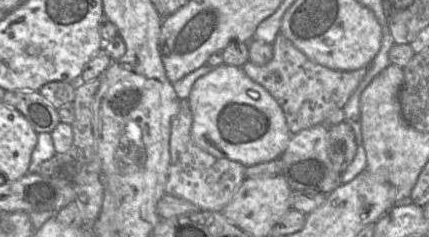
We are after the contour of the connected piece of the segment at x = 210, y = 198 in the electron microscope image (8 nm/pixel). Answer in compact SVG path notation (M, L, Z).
M181 100L180 111L171 125L170 163L165 194L183 198L202 211L221 211L246 179L244 165L217 158L198 147L192 139L193 115L188 100Z

